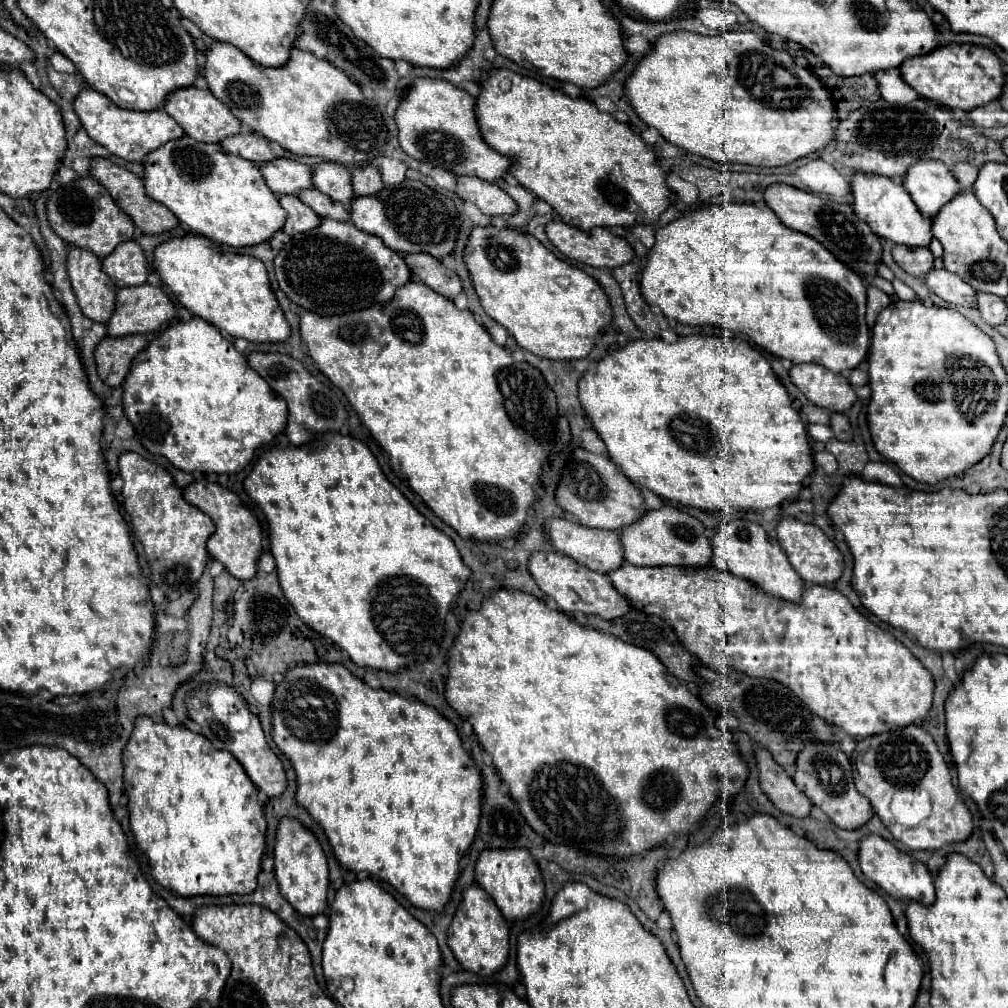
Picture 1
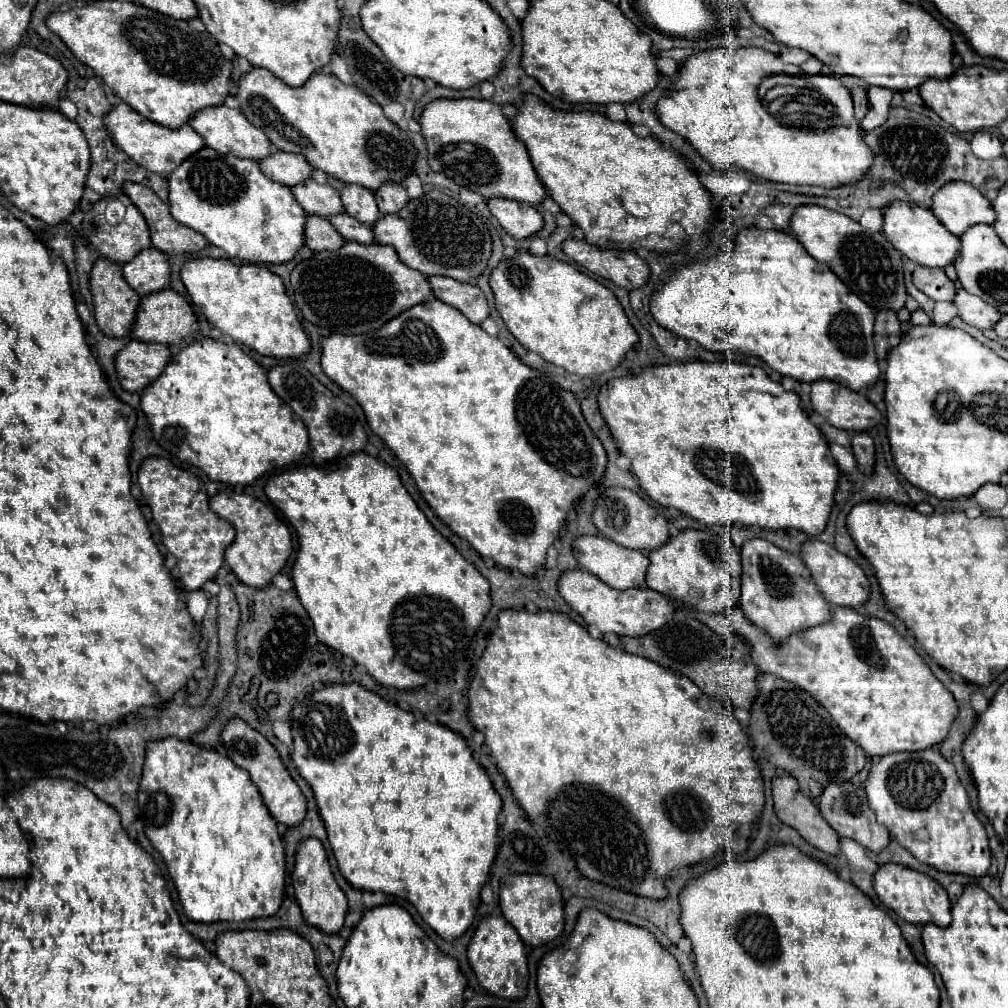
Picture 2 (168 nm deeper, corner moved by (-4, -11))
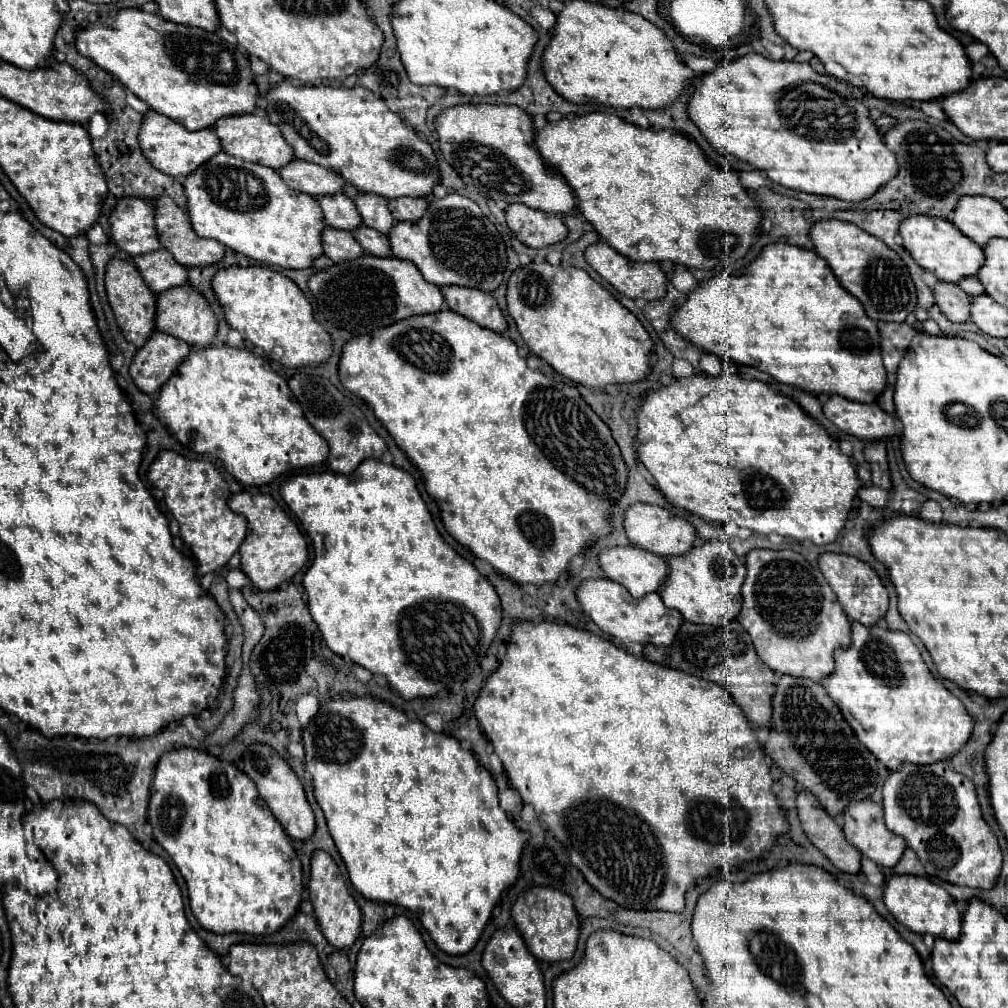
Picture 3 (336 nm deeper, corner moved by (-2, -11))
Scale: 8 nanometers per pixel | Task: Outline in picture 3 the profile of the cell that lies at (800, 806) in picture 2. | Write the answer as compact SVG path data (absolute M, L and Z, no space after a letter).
M798 792L796 810L806 838L842 872L860 872L860 852L844 838L840 824L826 814L810 792Z

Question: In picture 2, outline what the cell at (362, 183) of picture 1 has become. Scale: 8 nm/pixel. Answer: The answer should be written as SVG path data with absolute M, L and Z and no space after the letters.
M386 182L380 190L374 192L378 208L382 214L396 214L404 208L404 204L410 202L404 186L396 184L396 182Z

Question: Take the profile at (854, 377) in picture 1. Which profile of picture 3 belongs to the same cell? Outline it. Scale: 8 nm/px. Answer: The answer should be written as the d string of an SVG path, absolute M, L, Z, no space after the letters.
M890 386L878 396L876 404L878 404L882 410L888 410L890 414L894 414L894 402L892 402L892 388L890 388Z

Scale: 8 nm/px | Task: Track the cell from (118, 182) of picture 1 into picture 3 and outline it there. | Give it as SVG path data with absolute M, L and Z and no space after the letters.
M158 196L158 200L154 200L154 210L156 210L156 232L158 232L158 240L160 244L174 256L174 260L182 266L208 266L208 264L216 264L222 256L224 256L224 246L216 240L208 240L208 238L200 238L192 226L190 226L190 218L182 210L174 204L174 200L170 200L170 196Z

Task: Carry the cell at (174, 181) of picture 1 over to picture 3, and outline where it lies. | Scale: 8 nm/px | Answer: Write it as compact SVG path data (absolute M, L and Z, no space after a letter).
M218 152L184 178L188 216L202 238L214 238L254 262L280 268L308 268L322 254L322 210L308 194L288 188L280 174L242 158Z

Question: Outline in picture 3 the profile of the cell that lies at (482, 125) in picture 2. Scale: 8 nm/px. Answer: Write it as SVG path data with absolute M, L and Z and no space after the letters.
M462 104L452 106L440 112L434 120L436 132L438 132L438 146L442 156L446 158L452 168L464 176L464 164L466 164L466 178L464 184L482 192L486 198L492 198L496 202L504 204L524 204L534 210L542 212L554 212L554 214L566 214L576 210L576 198L562 174L558 174L554 168L546 166L544 160L538 156L534 148L534 126L528 112L524 112L518 106L498 106L498 104Z

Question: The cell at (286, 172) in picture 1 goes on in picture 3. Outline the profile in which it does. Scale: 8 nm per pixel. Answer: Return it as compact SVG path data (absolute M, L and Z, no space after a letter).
M338 192L334 196L320 196L320 198L316 198L316 202L322 208L326 226L340 228L340 230L350 230L350 228L354 230L362 224L354 202L350 198L346 198L342 192Z

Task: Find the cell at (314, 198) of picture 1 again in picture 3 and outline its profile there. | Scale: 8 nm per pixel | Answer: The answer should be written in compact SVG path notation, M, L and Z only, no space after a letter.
M358 226L356 230L352 230L354 238L358 238L358 244L374 256L390 256L390 246L388 246L388 238L368 226Z

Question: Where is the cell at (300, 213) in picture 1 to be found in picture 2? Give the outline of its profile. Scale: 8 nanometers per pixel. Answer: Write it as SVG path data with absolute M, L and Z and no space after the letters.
M308 216L306 220L306 246L322 252L322 250L338 250L344 246L344 238L336 232L336 228L328 222L328 218Z

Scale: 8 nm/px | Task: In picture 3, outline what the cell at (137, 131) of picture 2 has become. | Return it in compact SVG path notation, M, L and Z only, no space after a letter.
M146 112L142 122L140 122L140 130L138 130L138 144L142 148L142 154L146 156L146 160L158 168L164 174L182 178L186 174L190 174L192 170L196 170L200 164L204 164L206 160L210 160L210 156L218 154L222 150L218 136L212 130L196 130L190 132L180 124L174 124L172 120L168 120L166 116L160 116L156 112Z

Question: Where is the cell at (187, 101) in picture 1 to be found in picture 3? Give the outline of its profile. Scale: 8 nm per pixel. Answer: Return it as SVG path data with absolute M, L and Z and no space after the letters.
M236 114L236 116L226 116L214 122L212 126L214 134L220 136L222 142L222 150L230 156L238 156L246 162L254 162L254 164L262 164L262 166L270 166L274 170L282 168L284 164L288 164L294 158L292 148L286 144L286 140L282 138L278 126L270 124L266 120L266 116L260 114Z

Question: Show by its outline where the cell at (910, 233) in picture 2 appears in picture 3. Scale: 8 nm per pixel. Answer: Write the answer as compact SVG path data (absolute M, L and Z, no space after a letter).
M910 214L910 218L902 220L900 224L900 236L910 256L922 268L930 270L938 280L944 280L944 282L958 282L964 276L974 276L984 262L984 252L978 244L974 244L970 238L958 232L958 228L954 228L952 222L936 216Z

